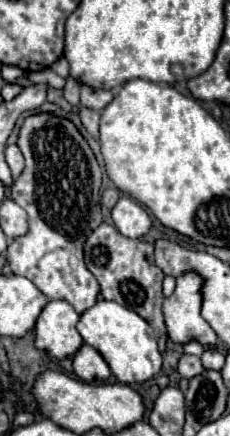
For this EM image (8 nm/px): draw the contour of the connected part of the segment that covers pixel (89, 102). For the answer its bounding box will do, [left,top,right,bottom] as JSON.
[82,85,112,109]

